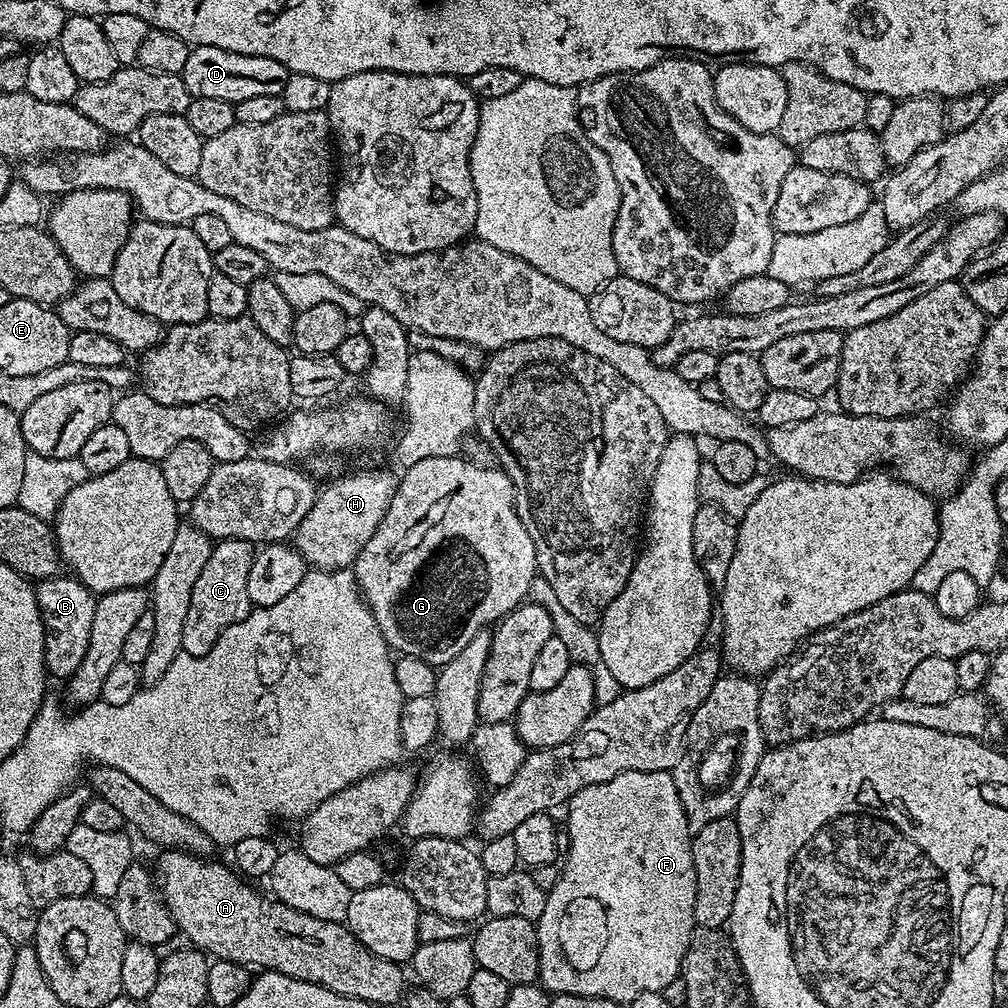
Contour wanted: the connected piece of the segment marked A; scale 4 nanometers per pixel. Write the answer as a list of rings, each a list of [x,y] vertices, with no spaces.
[[[164,850],[159,855],[156,868],[154,867],[154,883],[165,906],[170,910],[177,929],[182,936],[184,932],[188,939],[185,941],[189,945],[218,960],[233,960],[236,964],[251,966],[253,969],[256,967],[256,970],[286,974],[295,980],[322,986],[339,996],[355,996],[357,1000],[365,1000],[373,1006],[401,1003],[405,969],[366,950],[366,946],[362,946],[362,942],[358,942],[356,935],[343,923],[326,922],[322,918],[302,914],[302,910],[294,910],[280,900],[267,895],[259,896],[248,885],[251,883],[241,879],[227,863],[219,864],[216,858],[191,856],[188,852],[179,850]]]

